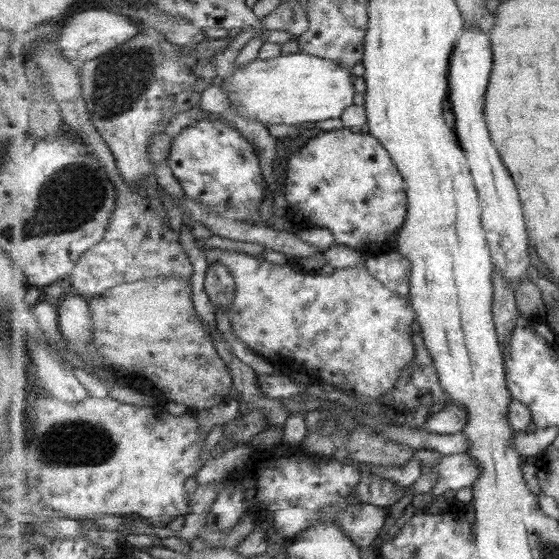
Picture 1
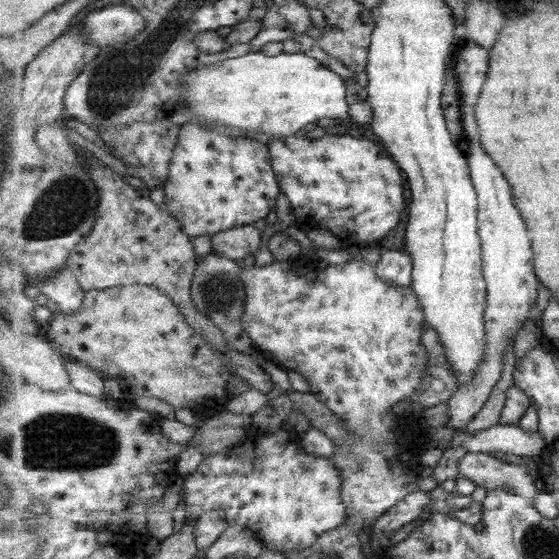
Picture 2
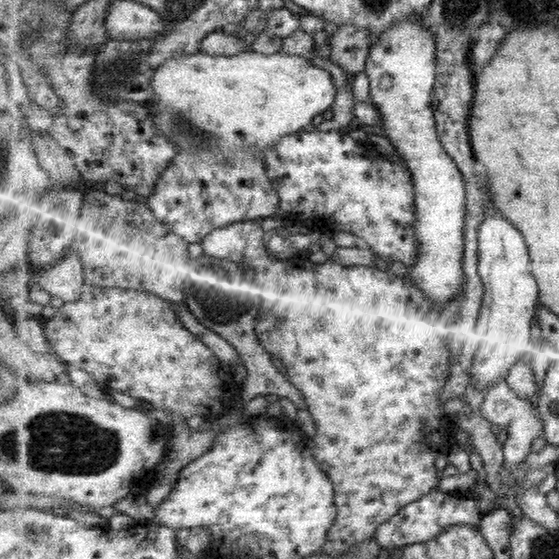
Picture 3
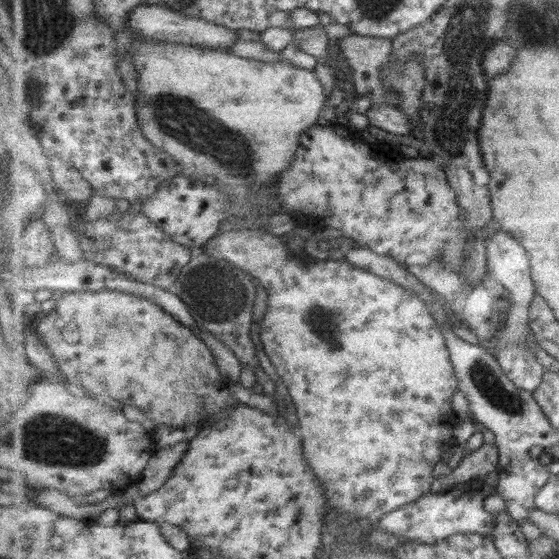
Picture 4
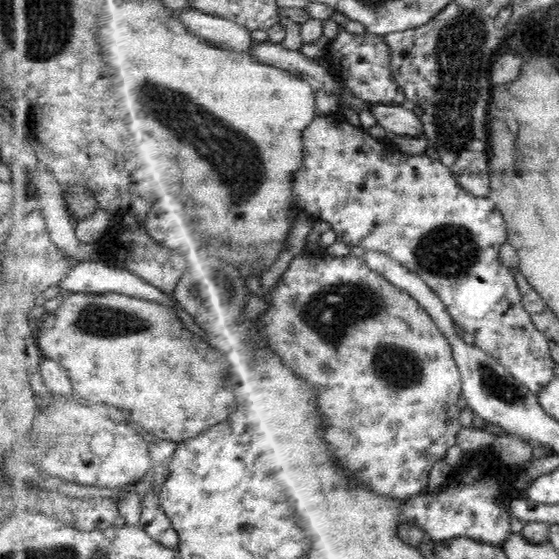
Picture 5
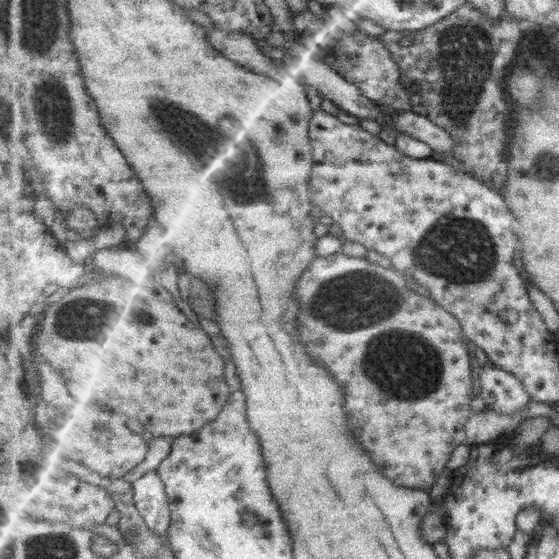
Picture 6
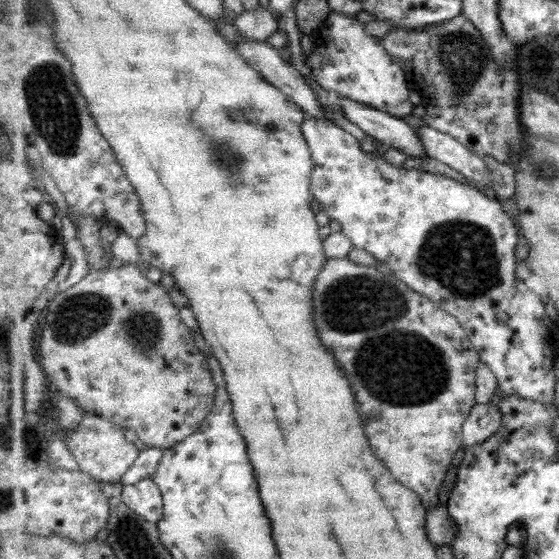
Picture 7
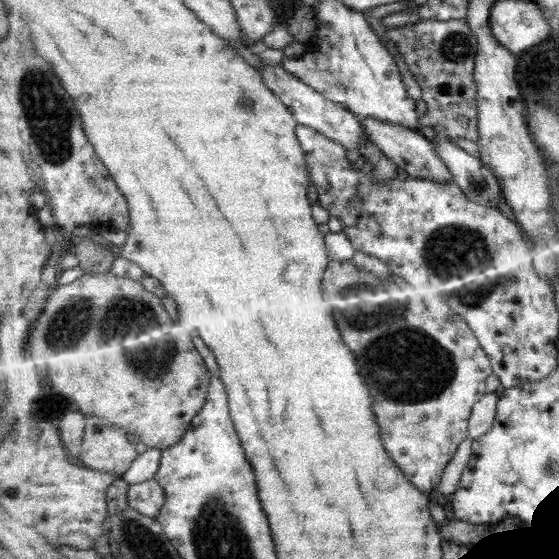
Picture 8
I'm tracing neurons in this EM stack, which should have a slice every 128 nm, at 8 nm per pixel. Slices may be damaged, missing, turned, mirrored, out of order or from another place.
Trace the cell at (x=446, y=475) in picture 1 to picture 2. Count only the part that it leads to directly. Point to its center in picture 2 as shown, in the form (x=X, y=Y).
(x=485, y=470)

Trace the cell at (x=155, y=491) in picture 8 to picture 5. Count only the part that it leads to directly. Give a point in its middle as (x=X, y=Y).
(x=154, y=521)

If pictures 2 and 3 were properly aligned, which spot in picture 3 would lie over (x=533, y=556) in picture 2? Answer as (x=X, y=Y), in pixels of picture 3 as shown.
(x=537, y=557)

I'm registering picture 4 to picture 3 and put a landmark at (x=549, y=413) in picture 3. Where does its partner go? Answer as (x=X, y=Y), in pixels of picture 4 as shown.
(x=545, y=412)

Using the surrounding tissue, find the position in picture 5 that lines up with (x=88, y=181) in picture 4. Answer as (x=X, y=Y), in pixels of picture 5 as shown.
(x=89, y=185)

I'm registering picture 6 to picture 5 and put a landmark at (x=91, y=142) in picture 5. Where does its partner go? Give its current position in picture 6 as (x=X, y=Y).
(x=87, y=142)

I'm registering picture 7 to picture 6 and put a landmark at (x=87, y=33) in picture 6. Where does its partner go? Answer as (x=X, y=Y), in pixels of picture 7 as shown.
(x=90, y=29)

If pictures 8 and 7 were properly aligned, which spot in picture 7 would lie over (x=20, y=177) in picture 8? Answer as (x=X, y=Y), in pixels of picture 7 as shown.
(x=24, y=176)

